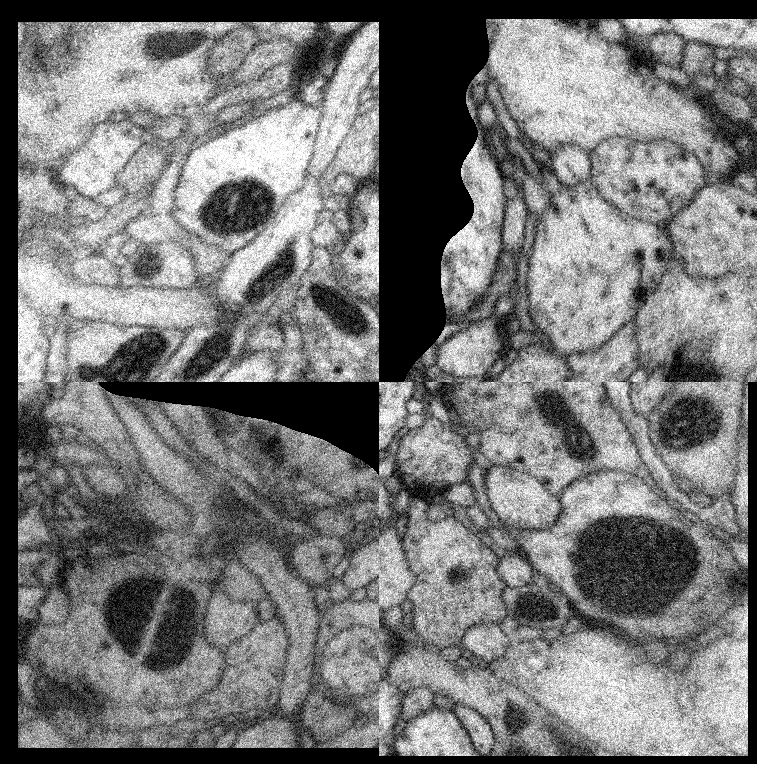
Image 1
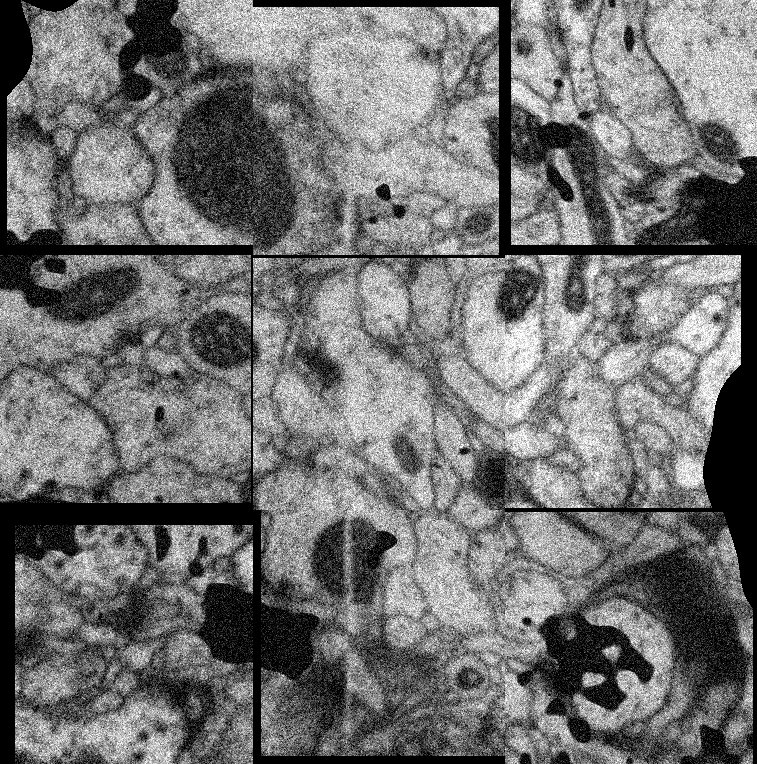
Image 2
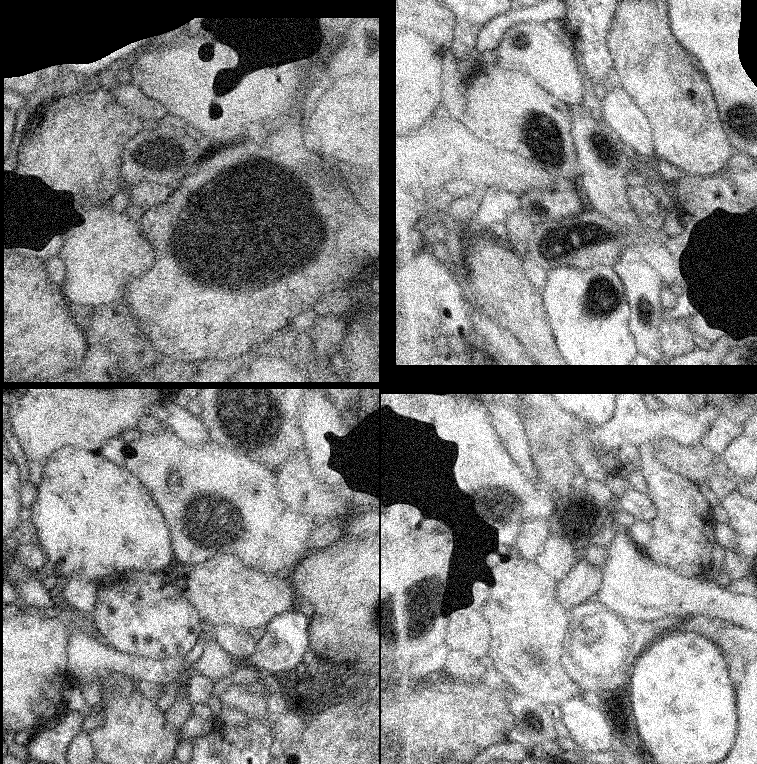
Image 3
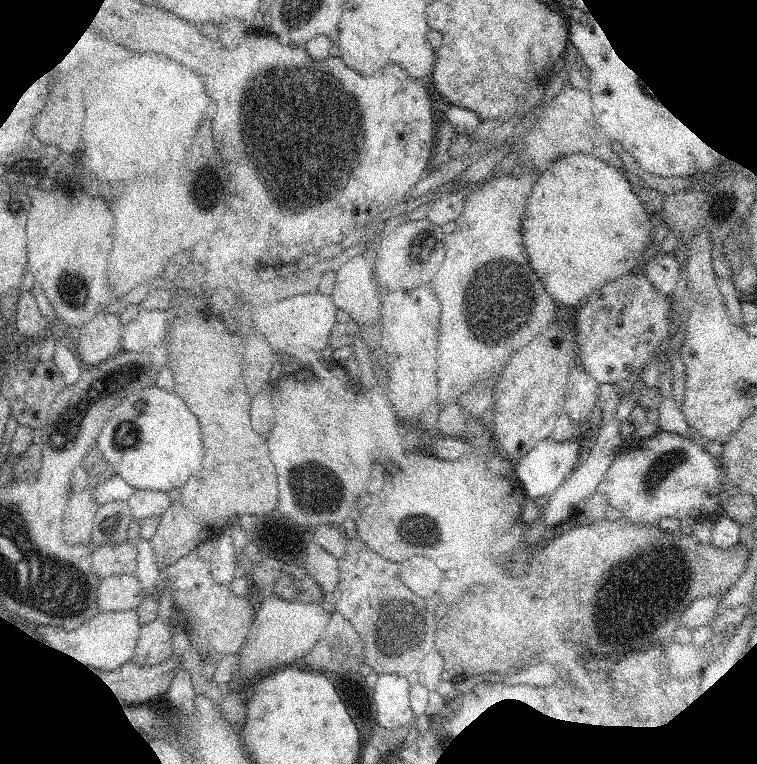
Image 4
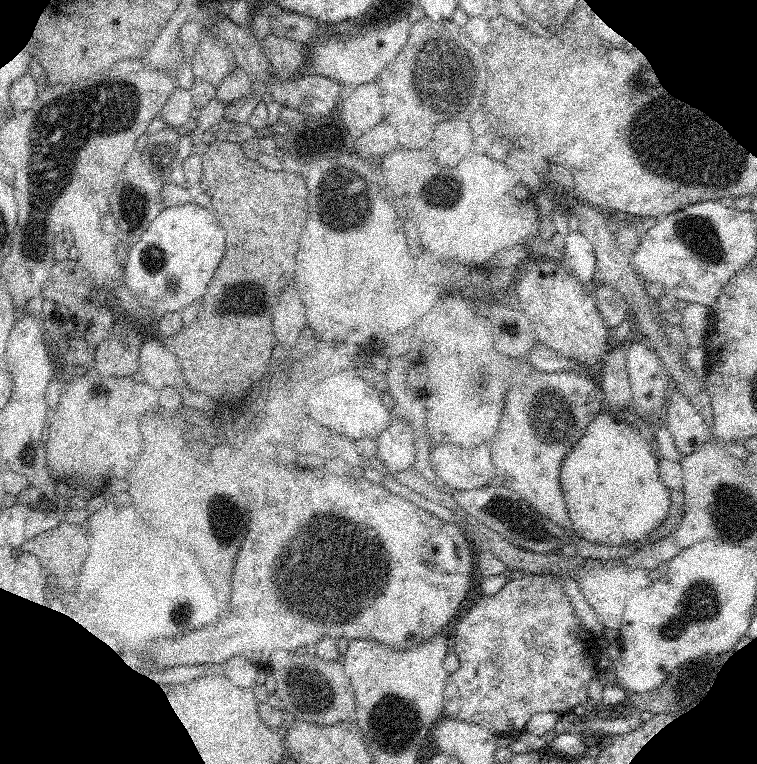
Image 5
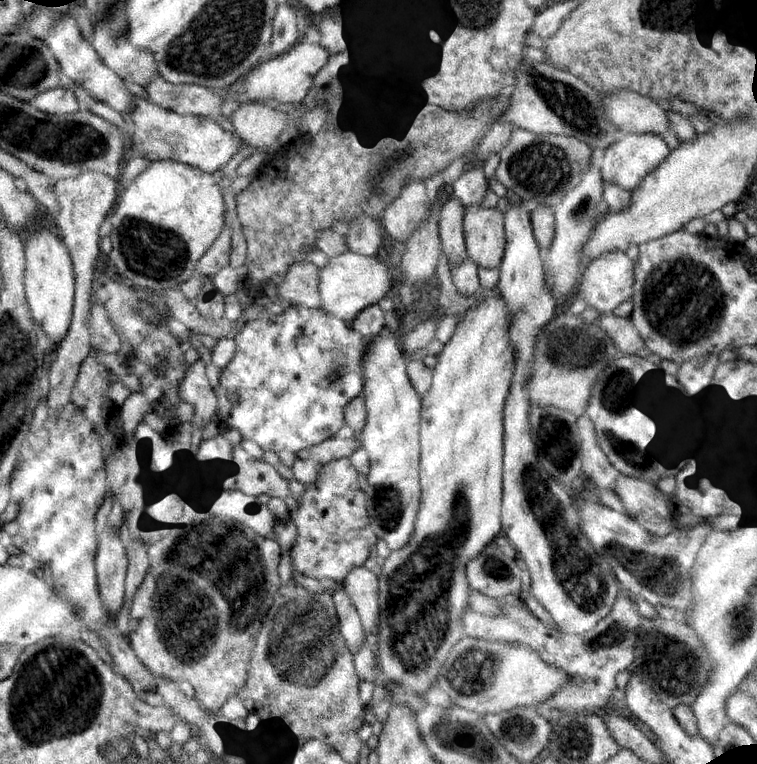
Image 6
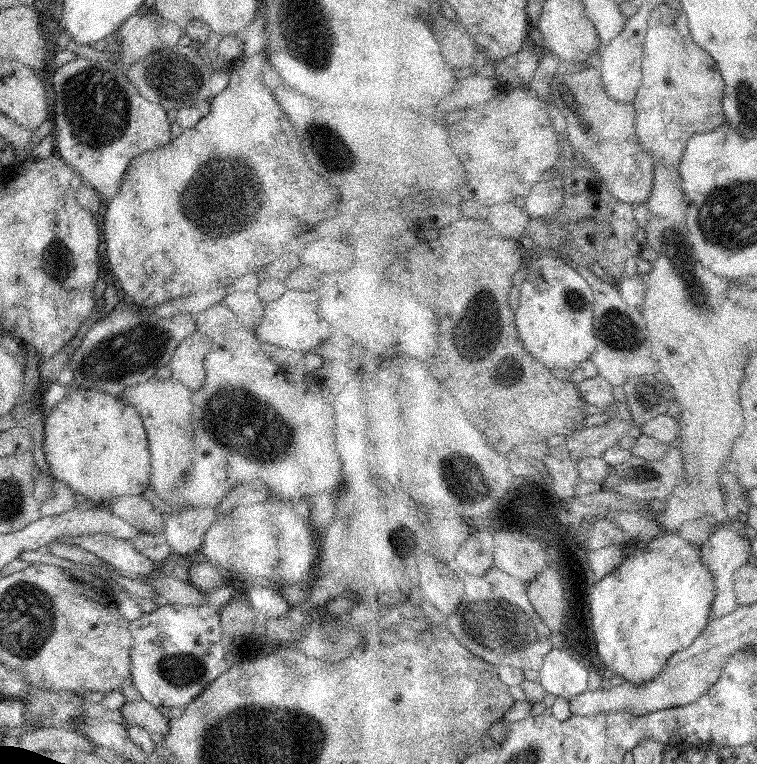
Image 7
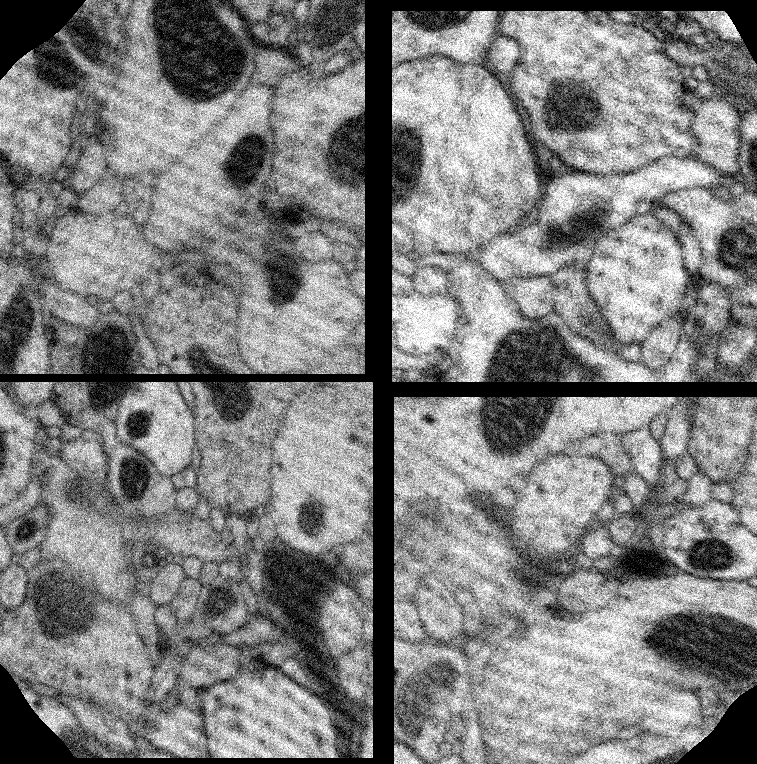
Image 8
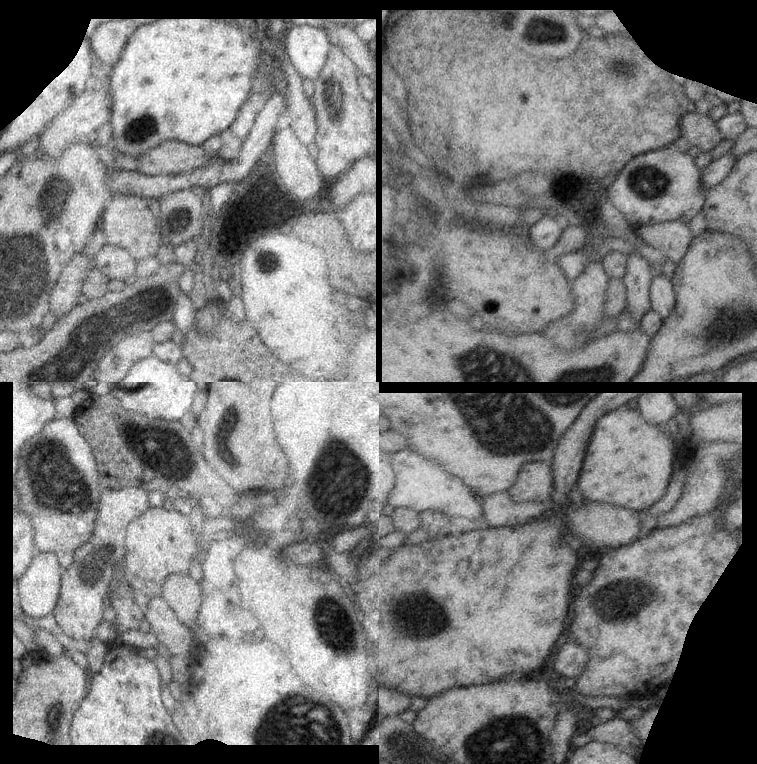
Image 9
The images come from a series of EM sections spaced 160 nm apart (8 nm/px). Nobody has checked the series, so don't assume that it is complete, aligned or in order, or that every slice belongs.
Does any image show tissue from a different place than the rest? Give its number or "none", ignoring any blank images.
6

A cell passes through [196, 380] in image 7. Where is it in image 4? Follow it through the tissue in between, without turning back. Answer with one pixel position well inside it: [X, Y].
[408, 255]

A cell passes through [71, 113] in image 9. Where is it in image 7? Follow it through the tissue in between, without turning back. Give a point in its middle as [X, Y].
[727, 553]

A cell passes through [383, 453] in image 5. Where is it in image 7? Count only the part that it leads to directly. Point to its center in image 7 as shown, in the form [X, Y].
[249, 310]

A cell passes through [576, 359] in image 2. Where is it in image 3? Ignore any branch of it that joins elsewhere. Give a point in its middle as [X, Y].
[685, 539]

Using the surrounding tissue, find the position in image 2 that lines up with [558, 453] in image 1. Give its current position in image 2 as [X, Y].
[110, 261]

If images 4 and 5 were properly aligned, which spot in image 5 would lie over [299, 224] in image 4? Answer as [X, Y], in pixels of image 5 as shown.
[323, 489]

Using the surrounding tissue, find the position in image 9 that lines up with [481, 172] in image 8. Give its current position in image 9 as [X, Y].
[509, 574]

